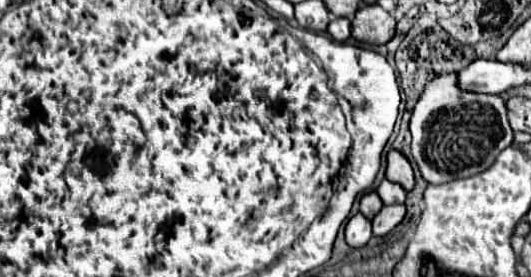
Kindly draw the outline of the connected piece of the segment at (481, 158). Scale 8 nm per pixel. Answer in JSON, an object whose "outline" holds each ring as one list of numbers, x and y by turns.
{"outline":[[456,74,436,76,426,84,424,94,410,118,412,156,428,184,444,184,456,178,480,174,492,166,496,156,512,144,512,128,500,96,468,94,456,86]]}

